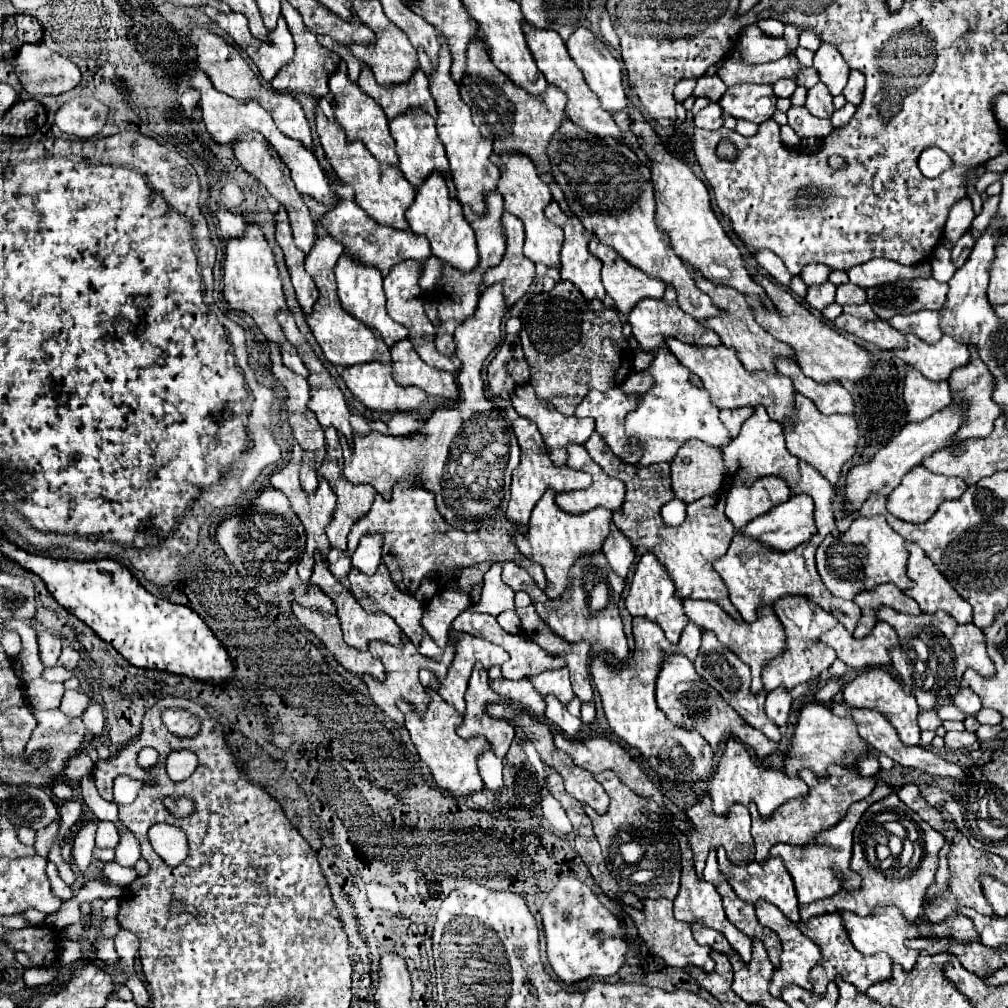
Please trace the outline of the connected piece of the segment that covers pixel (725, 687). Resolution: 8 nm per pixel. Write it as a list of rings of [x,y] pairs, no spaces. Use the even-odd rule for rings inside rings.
[[[704,630],[704,634],[702,634],[702,648],[700,648],[700,654],[698,654],[694,666],[696,666],[696,672],[712,688],[716,688],[722,694],[722,698],[738,712],[738,716],[742,716],[742,720],[748,726],[760,730],[768,740],[780,742],[780,730],[778,730],[778,726],[774,722],[770,722],[768,716],[764,714],[766,692],[760,692],[758,696],[752,696],[752,692],[750,692],[750,668],[746,668],[746,664],[742,664],[738,660],[738,656],[734,656],[734,652],[730,652],[726,646],[722,646],[718,642],[718,638],[714,636],[714,632]]]

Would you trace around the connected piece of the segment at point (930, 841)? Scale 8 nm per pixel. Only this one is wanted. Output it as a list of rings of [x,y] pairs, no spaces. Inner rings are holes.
[[[892,792],[890,796],[870,804],[854,830],[854,854],[850,866],[856,874],[862,876],[862,888],[858,892],[838,892],[838,896],[818,900],[818,904],[806,904],[806,908],[800,908],[802,922],[832,912],[856,912],[858,916],[866,916],[876,906],[896,906],[908,922],[914,922],[922,912],[926,890],[934,882],[938,852],[942,846],[944,836],[930,828],[930,824],[926,824],[914,810],[902,804],[902,800]],[[892,834],[900,834],[904,848],[898,856],[890,854],[880,860],[876,848],[880,844],[886,846]]]

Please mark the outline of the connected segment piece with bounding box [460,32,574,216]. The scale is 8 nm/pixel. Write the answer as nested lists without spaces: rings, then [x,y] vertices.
[[[476,32],[476,36],[478,36],[478,42],[474,42],[466,54],[468,56],[466,80],[462,80],[460,84],[462,100],[470,106],[474,124],[480,128],[482,136],[494,142],[494,152],[498,154],[518,152],[528,156],[534,162],[538,176],[552,188],[552,196],[560,204],[564,214],[574,216],[574,212],[568,208],[568,202],[564,200],[560,186],[552,176],[550,160],[546,154],[546,148],[550,146],[554,132],[558,132],[566,120],[566,94],[554,86],[548,86],[548,90],[542,96],[530,96],[526,90],[518,88],[508,76],[504,76],[492,64],[486,52],[486,46],[482,44],[482,32]]]

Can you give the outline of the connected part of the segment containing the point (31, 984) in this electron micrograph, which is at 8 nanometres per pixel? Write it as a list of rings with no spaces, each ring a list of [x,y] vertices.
[[[30,968],[24,972],[24,982],[26,988],[36,988],[36,986],[46,986],[52,980],[58,978],[56,970],[48,970],[48,968]]]

